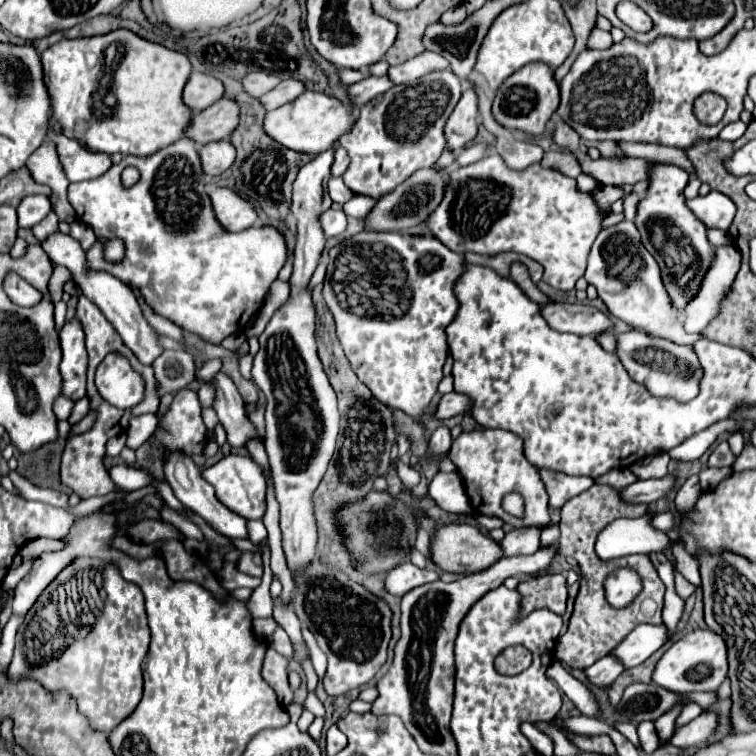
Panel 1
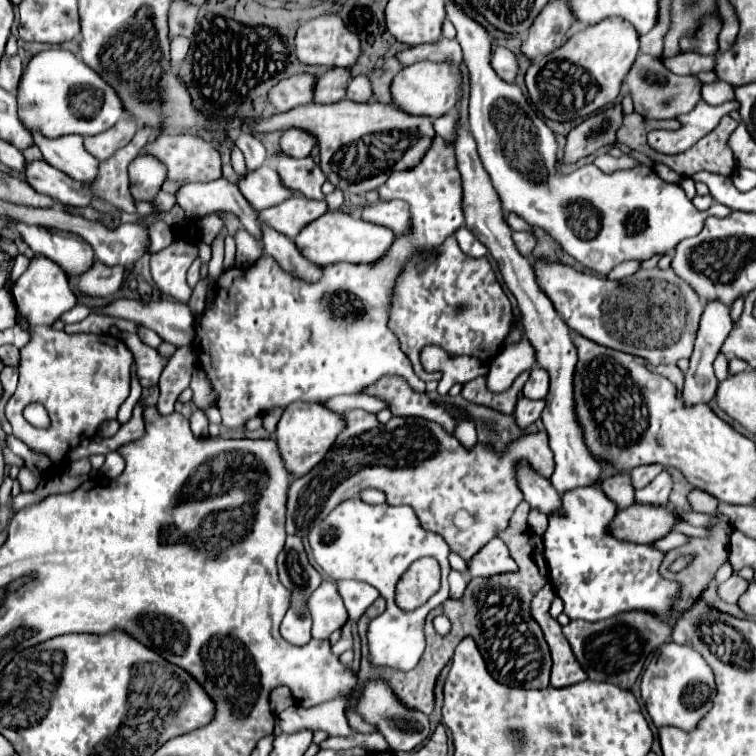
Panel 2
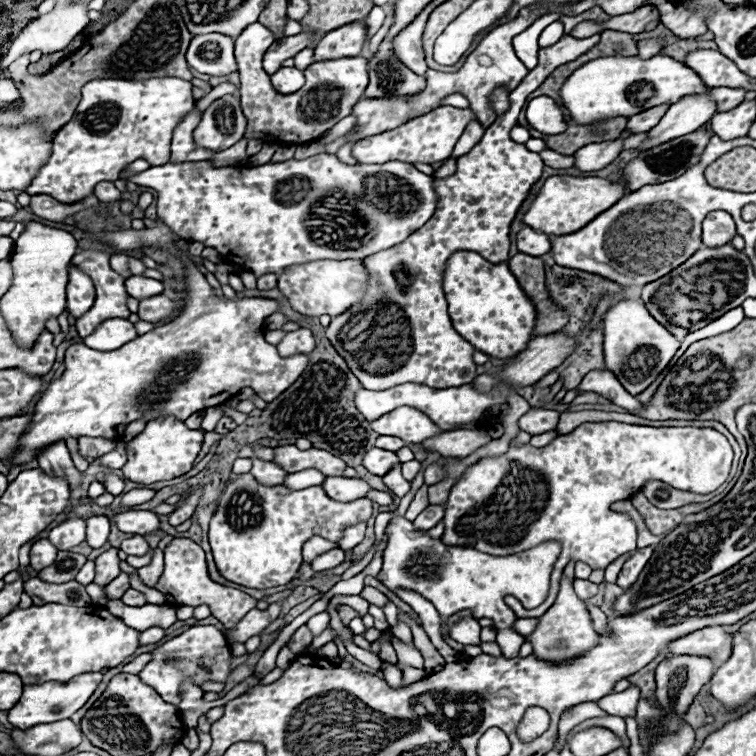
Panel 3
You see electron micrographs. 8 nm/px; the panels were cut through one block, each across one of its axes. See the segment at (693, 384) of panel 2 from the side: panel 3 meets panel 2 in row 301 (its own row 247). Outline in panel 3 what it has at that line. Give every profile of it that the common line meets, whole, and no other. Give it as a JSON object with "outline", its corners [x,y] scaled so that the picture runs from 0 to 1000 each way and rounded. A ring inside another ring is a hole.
{"outline":[[[958,278],[939,280],[929,294],[929,317],[934,325],[958,325],[966,323],[966,317],[974,310],[974,296],[968,286]]]}

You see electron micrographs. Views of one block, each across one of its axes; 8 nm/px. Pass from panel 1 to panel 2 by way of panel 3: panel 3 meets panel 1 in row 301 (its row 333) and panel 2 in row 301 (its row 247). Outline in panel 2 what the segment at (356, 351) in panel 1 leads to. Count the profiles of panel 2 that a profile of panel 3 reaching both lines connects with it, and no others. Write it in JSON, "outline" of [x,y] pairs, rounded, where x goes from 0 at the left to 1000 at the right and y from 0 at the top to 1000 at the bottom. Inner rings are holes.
{"outline":[[[593,312],[566,347],[563,341],[556,341],[540,349],[526,368],[516,410],[516,434],[526,442],[529,458],[542,474],[550,497],[561,505],[585,500],[582,492],[566,495],[558,489],[553,468],[561,458],[577,455],[595,471],[624,471],[640,484],[648,484],[656,468],[667,460],[675,437],[683,431],[690,437],[648,347],[643,341],[622,341],[611,336],[601,312]]]}

